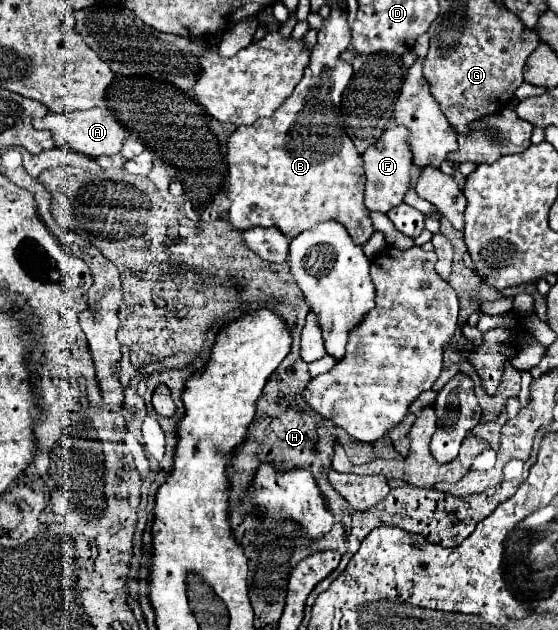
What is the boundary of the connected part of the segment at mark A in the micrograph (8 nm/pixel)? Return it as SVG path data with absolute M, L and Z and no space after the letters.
M92 108L86 112L70 112L70 114L48 114L44 118L34 120L34 128L50 130L56 138L56 146L68 146L80 154L86 154L90 158L96 156L112 156L120 152L124 140L128 138L128 132L120 126L120 122L110 114L106 108Z

